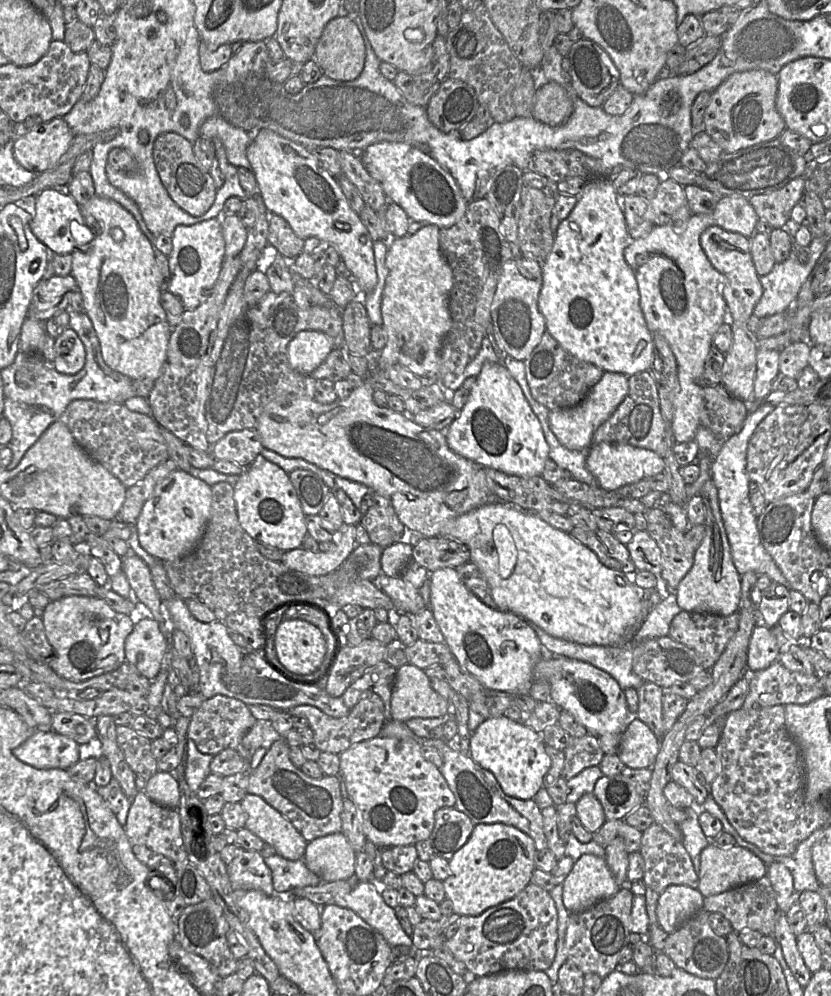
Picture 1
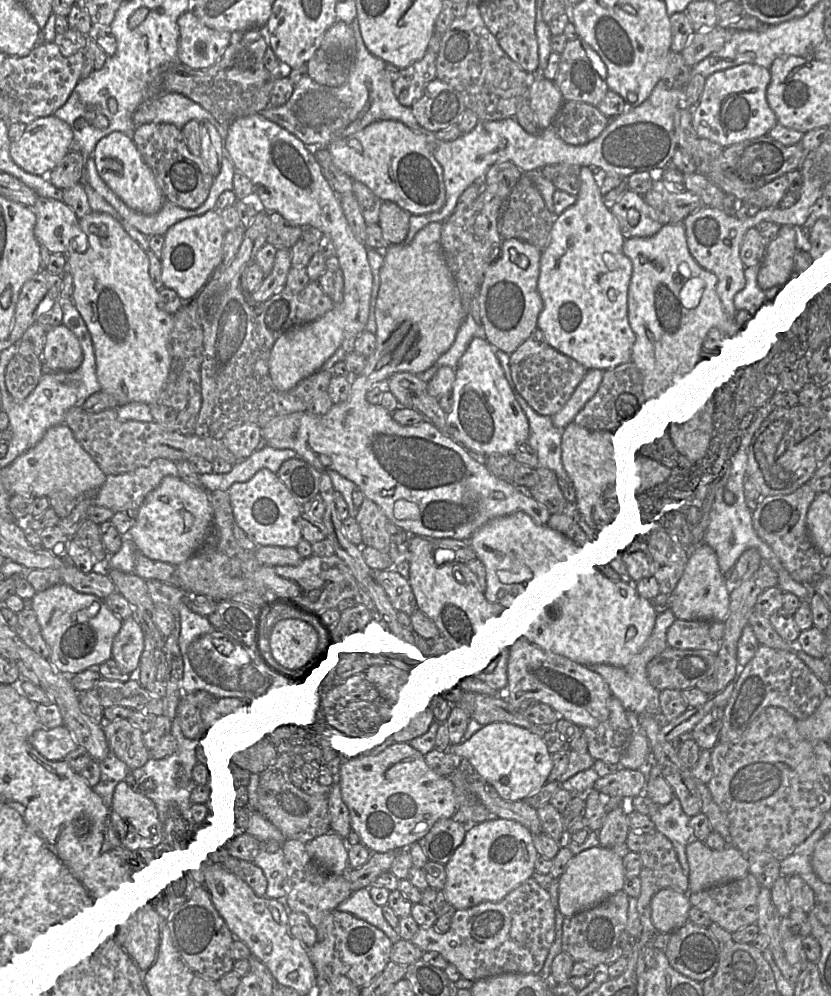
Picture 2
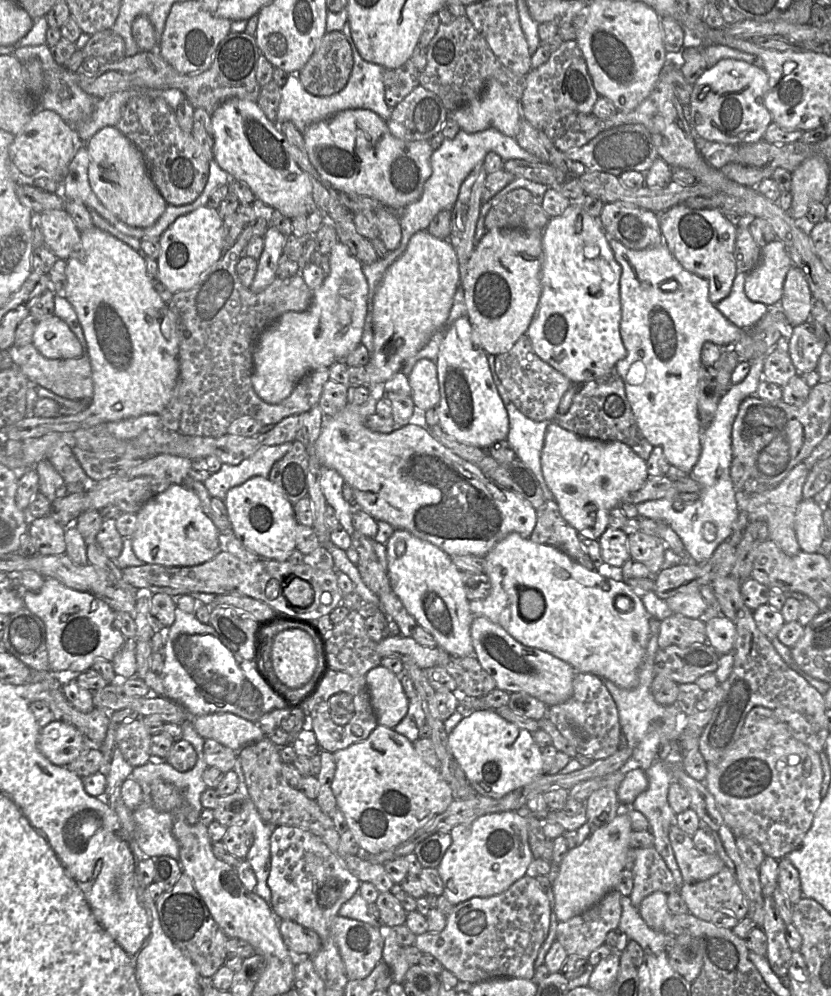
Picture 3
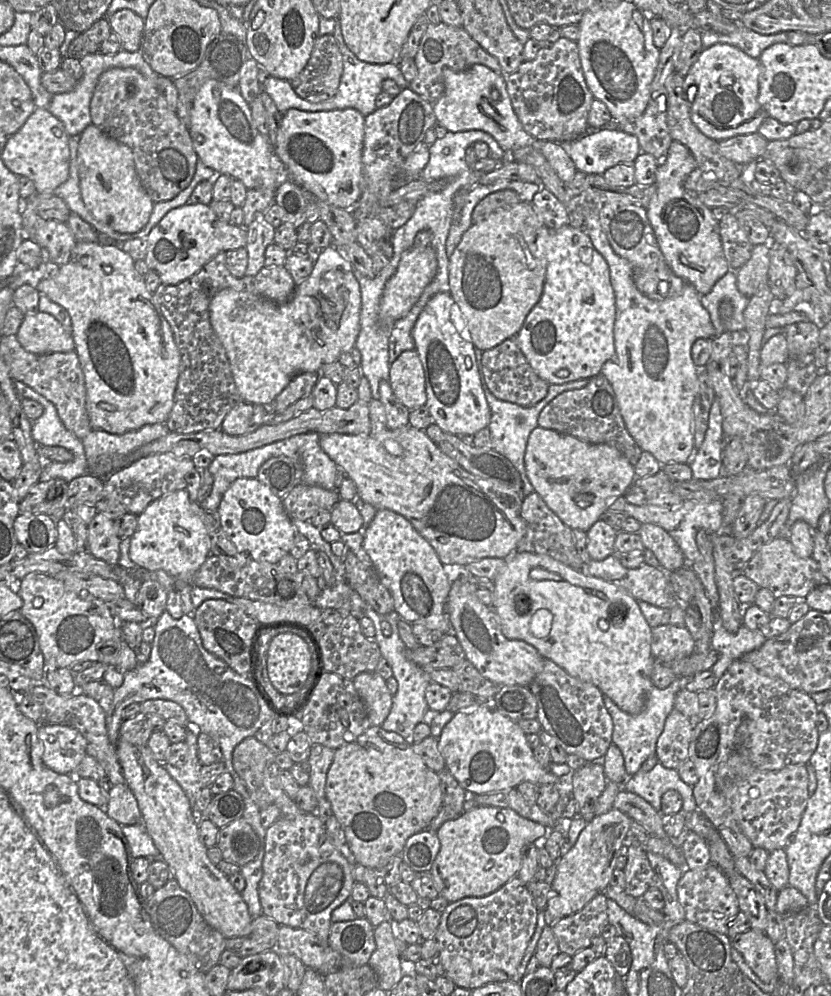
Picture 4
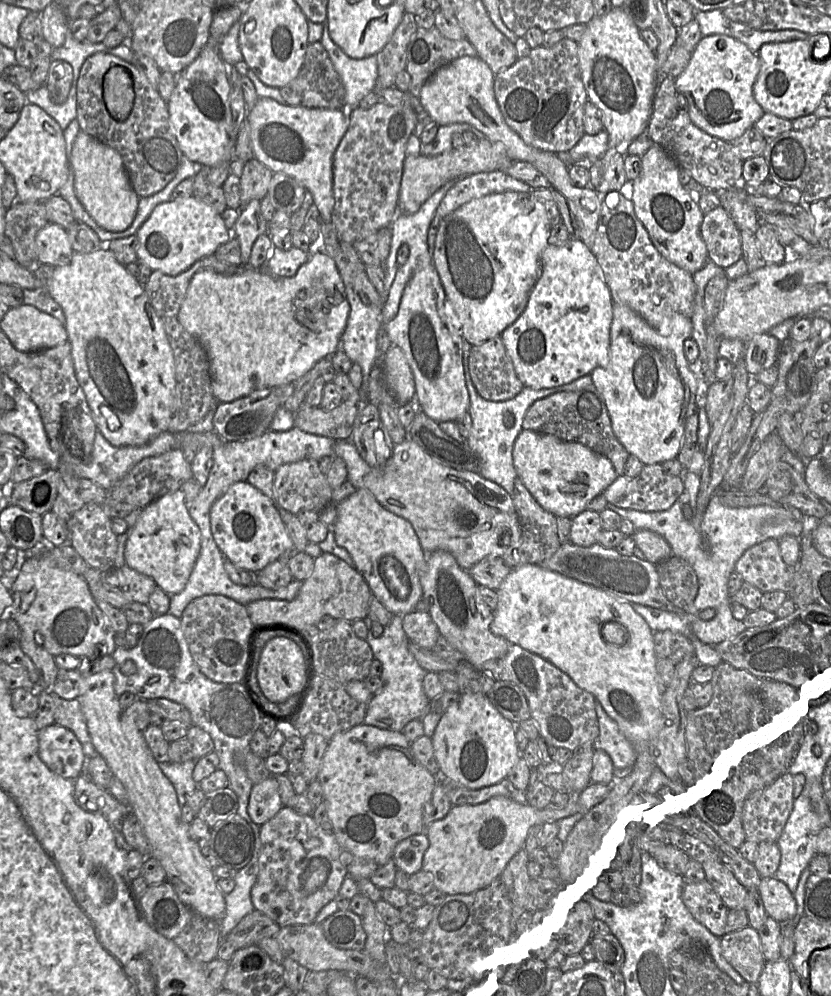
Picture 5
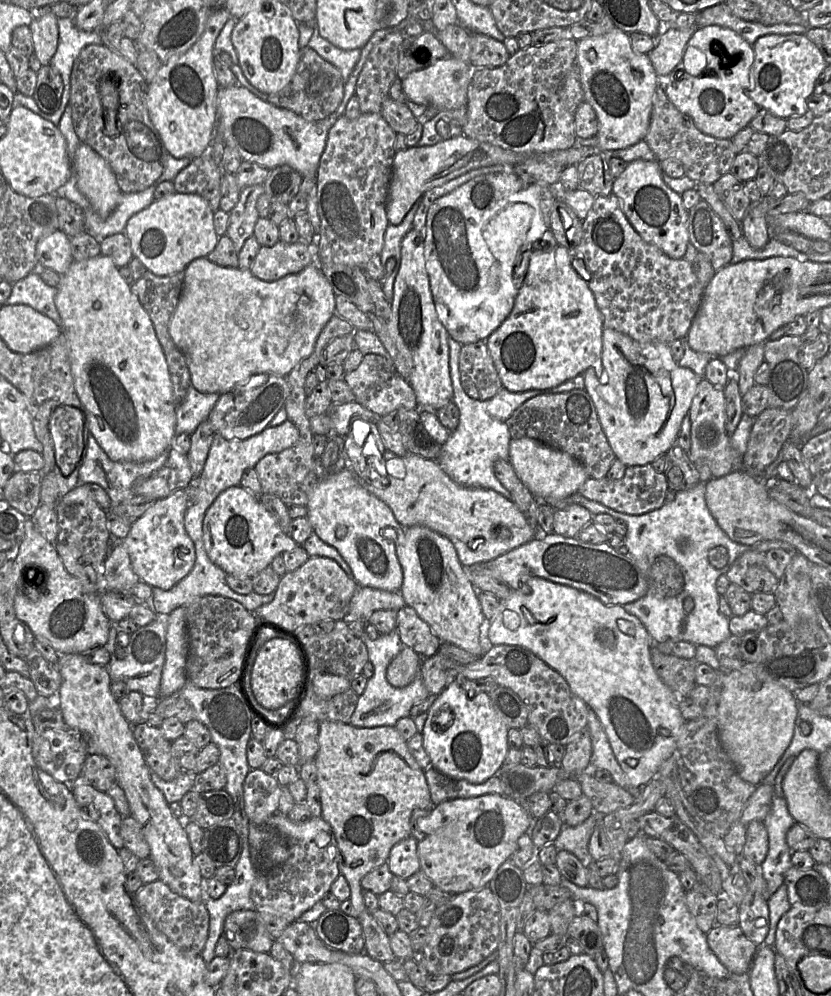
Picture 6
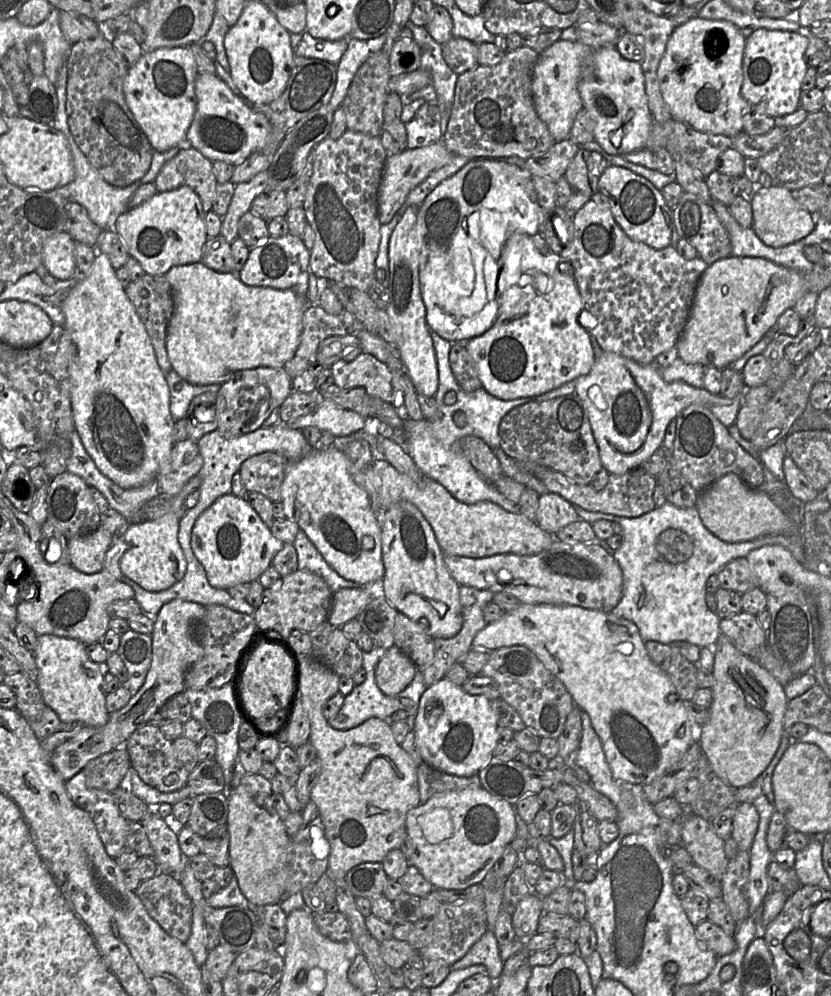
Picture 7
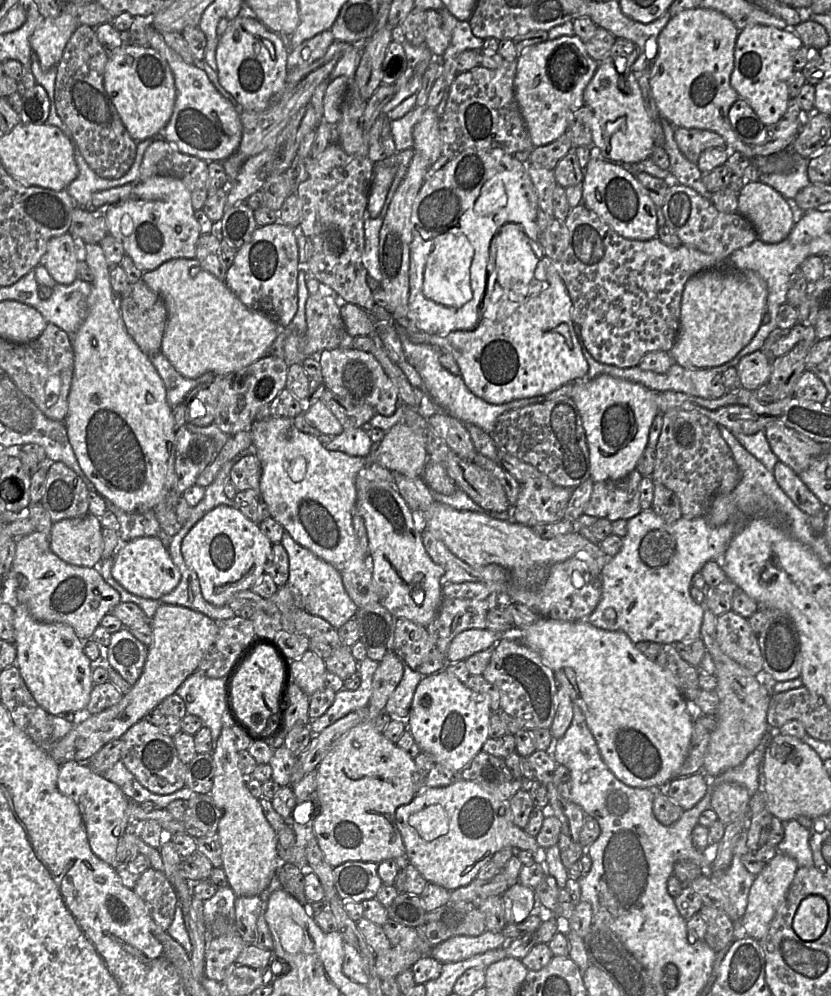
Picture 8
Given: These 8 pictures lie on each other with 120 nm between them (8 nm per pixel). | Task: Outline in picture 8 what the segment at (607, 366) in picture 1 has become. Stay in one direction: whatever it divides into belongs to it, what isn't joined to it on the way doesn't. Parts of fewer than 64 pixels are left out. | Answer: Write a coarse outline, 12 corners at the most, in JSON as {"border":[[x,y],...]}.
{"border":[[505,224],[478,324],[409,331],[491,404],[586,377],[559,263]]}

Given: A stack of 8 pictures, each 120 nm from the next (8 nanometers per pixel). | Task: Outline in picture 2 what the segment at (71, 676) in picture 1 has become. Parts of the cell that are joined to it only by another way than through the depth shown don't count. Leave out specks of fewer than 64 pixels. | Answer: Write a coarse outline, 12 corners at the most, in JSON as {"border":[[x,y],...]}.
{"border":[[67,584],[30,602],[51,652],[72,676],[113,659],[123,621]]}

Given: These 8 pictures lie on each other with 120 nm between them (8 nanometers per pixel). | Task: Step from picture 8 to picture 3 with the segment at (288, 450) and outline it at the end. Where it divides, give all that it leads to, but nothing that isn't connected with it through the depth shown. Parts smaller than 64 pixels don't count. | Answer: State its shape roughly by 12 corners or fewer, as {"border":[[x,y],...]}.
{"border":[[404,529],[385,544],[392,591],[452,656],[474,656],[462,573]]}

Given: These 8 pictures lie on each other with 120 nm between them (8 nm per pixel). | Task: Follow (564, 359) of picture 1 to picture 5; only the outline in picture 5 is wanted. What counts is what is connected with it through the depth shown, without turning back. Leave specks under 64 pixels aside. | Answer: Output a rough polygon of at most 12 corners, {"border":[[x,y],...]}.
{"border":[[500,337],[472,346],[467,366],[485,400],[525,387]]}

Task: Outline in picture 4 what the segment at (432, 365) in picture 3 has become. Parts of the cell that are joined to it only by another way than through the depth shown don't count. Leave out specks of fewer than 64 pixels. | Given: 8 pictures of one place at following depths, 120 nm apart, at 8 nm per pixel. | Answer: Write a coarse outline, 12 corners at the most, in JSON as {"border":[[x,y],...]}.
{"border":[[417,351],[391,363],[388,381],[410,411],[425,406],[425,373]]}

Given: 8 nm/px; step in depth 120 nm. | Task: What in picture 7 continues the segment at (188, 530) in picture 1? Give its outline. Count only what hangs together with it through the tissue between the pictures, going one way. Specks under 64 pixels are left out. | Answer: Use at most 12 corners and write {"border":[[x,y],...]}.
{"border":[[191,478],[156,520],[130,524],[123,575],[150,592],[185,575],[178,541]]}

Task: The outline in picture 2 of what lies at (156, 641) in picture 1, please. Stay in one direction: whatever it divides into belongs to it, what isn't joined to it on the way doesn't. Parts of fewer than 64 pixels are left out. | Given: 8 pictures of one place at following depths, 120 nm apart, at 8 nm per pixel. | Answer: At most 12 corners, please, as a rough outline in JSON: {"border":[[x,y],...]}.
{"border":[[134,618],[123,621],[112,657],[136,675],[144,650],[144,631]]}

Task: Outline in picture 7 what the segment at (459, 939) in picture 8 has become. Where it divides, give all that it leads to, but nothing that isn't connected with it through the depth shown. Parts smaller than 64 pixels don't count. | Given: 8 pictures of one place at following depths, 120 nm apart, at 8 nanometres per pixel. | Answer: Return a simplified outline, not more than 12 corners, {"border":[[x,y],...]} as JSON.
{"border":[[485,934],[451,970],[484,965],[490,979],[502,974],[503,961],[523,950],[517,938],[499,946]]}

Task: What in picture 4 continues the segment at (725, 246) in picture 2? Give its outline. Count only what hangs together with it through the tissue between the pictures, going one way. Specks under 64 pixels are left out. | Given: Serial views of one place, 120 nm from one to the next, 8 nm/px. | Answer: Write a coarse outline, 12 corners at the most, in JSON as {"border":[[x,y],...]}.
{"border":[[673,141],[647,217],[672,271],[700,295],[729,270],[717,221],[684,189]]}

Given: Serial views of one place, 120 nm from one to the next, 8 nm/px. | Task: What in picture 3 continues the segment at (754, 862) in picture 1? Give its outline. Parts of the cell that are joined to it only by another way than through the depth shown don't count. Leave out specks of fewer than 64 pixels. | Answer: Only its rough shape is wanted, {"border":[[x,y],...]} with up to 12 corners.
{"border":[[676,825],[669,839],[685,884],[726,867],[718,854],[699,851]]}

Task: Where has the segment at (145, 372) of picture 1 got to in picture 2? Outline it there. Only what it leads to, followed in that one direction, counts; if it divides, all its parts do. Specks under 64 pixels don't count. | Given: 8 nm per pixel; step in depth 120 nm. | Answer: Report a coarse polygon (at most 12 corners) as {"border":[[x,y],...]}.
{"border":[[115,218],[67,256],[101,391],[150,404],[173,315]]}

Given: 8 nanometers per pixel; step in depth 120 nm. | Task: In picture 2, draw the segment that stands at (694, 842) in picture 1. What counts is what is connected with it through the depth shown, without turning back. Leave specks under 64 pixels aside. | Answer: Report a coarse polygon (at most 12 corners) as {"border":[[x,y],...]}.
{"border":[[677,798],[650,816],[688,875],[686,847],[697,840]]}

